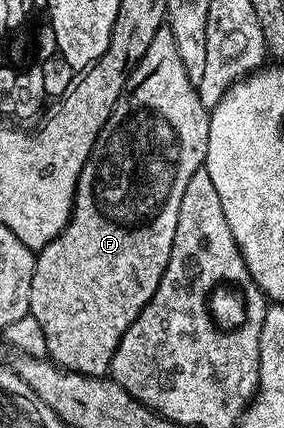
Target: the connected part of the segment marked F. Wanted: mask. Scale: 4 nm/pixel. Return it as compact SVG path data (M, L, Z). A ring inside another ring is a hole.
M164 25L157 29L149 49L137 61L137 65L127 76L123 91L119 94L119 100L111 110L111 116L105 121L85 165L81 169L79 184L75 187L75 203L71 206L71 220L67 228L61 232L49 245L45 245L42 251L35 256L35 268L33 269L33 285L29 289L29 314L35 318L37 325L41 325L41 333L45 333L45 345L47 346L46 358L50 359L57 367L63 367L67 371L76 371L82 375L106 376L111 370L111 358L129 325L145 309L145 305L153 297L161 277L165 273L165 265L169 265L169 253L173 249L173 233L177 233L177 212L181 210L181 197L185 188L189 185L189 177L197 173L207 161L209 149L209 114L208 104L203 104L201 96L195 92L193 76L185 69L181 61L181 53L177 53L177 45L173 45L173 33Z

